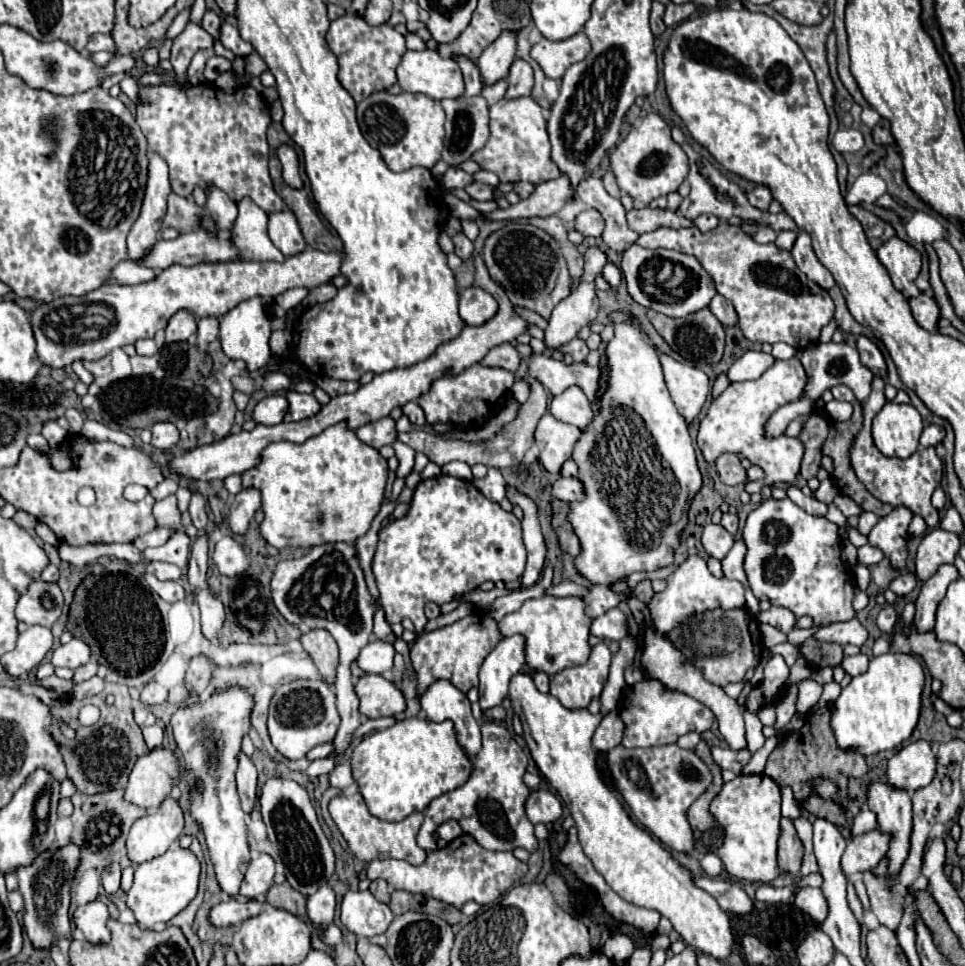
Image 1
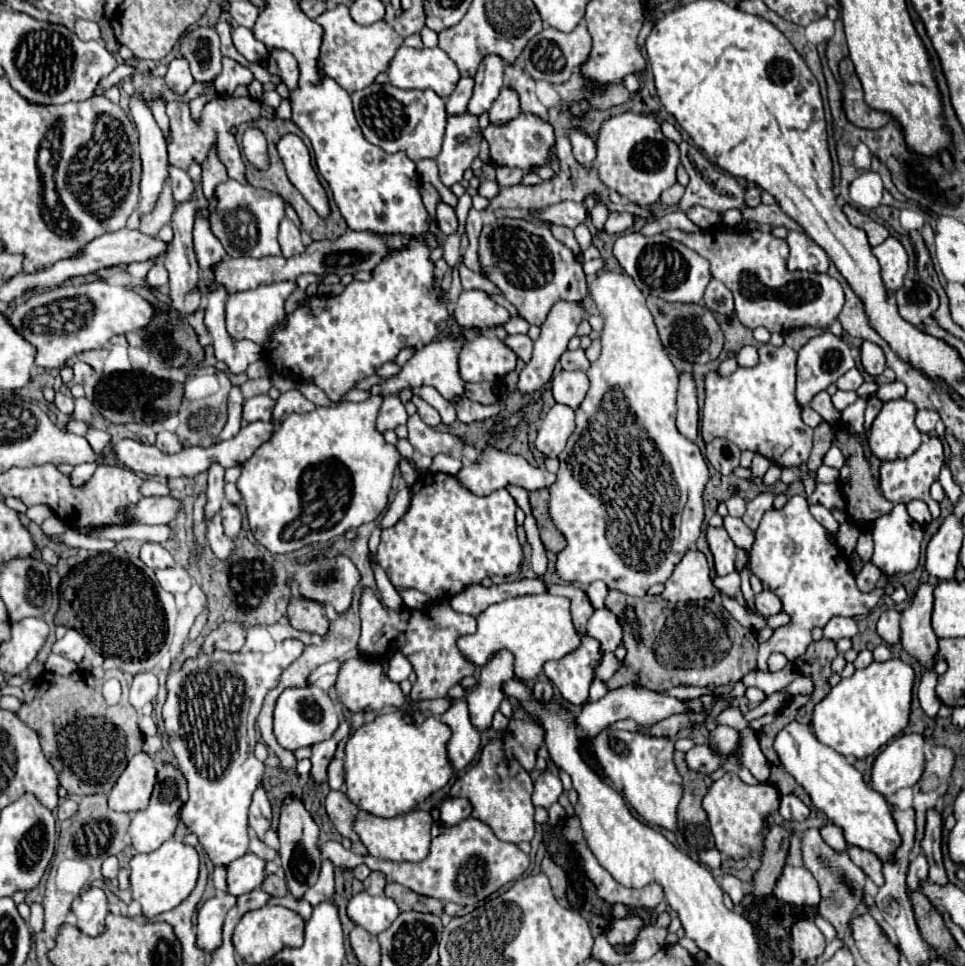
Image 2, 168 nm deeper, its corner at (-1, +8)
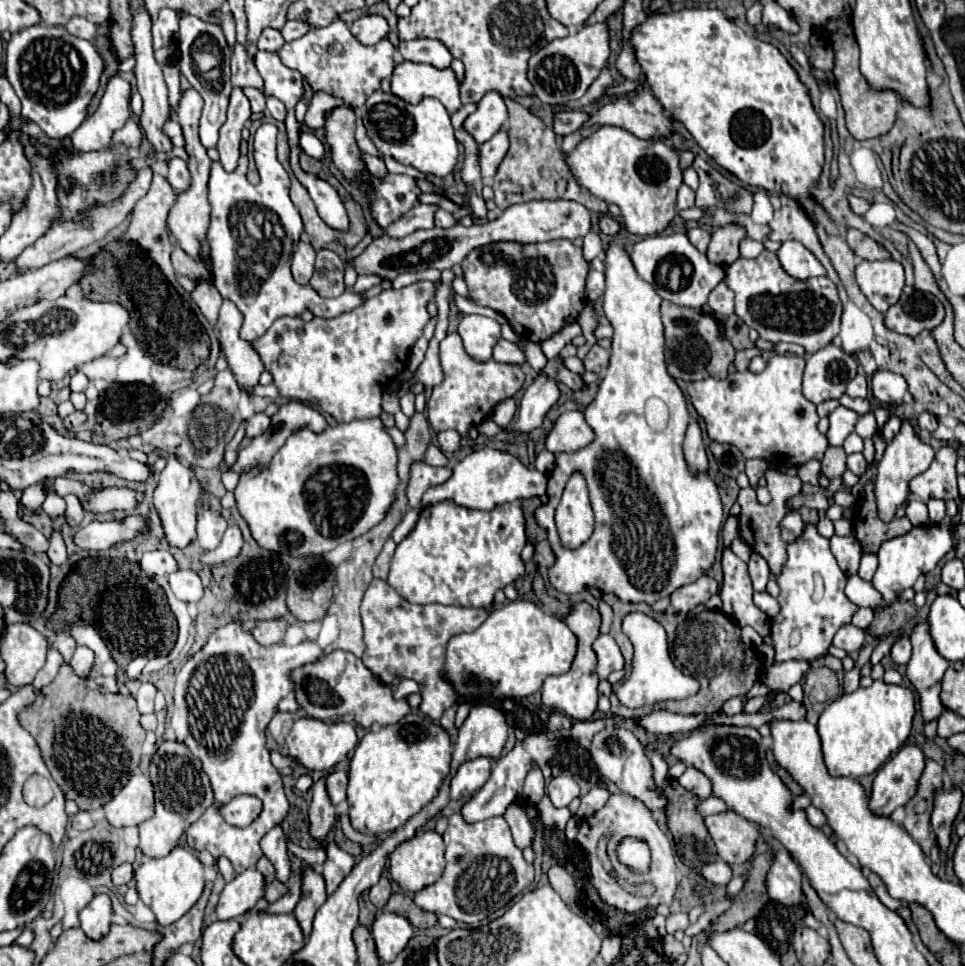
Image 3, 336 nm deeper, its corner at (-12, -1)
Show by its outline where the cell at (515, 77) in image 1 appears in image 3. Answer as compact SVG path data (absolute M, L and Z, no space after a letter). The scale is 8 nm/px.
M500 130L486 144L480 146L480 170L484 178L492 178L496 174L506 150L508 150L506 130Z

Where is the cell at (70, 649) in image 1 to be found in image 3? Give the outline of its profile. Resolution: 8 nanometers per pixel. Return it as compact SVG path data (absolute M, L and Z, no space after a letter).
M78 646L76 648L76 652L74 652L74 656L72 656L72 666L74 666L74 672L78 674L78 676L88 676L90 674L90 670L92 670L92 666L94 666L94 652L90 650L90 648L86 648L86 646Z

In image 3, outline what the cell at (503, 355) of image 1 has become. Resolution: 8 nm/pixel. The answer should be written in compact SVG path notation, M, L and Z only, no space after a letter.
M448 334L440 342L438 356L444 380L434 386L426 404L428 422L436 434L442 430L456 430L462 438L466 438L472 426L488 420L494 406L506 398L512 398L524 384L524 372L516 364L500 364L494 360L472 362L472 358L464 352L462 338L458 334Z

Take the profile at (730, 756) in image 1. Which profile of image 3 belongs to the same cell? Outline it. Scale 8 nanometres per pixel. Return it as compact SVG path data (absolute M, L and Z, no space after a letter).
M688 766L686 772L678 778L678 784L680 784L682 788L690 790L692 794L696 794L700 800L704 800L704 798L708 798L708 796L712 794L712 784L710 784L710 780L708 780L702 772L698 772L696 768L692 768L692 766Z

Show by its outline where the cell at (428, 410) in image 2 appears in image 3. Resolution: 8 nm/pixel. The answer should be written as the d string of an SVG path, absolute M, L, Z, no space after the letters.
M446 430L438 434L438 444L442 452L456 452L460 448L460 436L454 430Z

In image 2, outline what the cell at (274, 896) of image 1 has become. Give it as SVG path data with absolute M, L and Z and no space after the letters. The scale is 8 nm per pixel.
M267 875L267 879L263 881L263 887L261 887L265 893L269 895L277 895L277 897L283 897L283 895L289 895L289 889L287 889L287 883L279 877L279 875Z

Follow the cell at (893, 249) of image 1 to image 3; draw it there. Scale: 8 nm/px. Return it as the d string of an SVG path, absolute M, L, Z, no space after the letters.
M894 260L884 262L858 262L856 266L856 282L860 292L868 298L868 302L884 312L892 304L898 302L904 288L904 270Z

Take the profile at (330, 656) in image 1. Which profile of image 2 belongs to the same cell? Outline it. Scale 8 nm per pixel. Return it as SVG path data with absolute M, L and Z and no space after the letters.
M291 599L289 609L287 609L287 617L289 617L291 625L299 631L317 633L321 637L325 637L329 631L329 619L325 617L325 607L315 601Z

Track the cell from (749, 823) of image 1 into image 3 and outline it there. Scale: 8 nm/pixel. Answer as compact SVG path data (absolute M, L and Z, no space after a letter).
M730 810L704 818L704 824L714 840L718 856L724 862L742 864L752 858L758 838L758 828L752 822Z

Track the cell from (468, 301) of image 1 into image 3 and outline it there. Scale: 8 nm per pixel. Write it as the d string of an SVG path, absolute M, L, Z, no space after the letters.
M462 316L458 334L464 342L466 354L476 362L486 362L500 338L500 324L486 316Z

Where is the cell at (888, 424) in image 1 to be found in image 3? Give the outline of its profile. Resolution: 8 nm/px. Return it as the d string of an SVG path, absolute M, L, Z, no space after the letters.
M904 422L900 434L894 436L894 440L886 446L886 452L878 464L878 472L876 472L876 480L874 480L874 496L876 496L876 504L878 504L878 518L884 524L890 524L894 520L894 512L902 506L906 506L906 500L910 496L908 490L908 482L916 476L922 474L924 470L928 470L928 466L934 460L934 450L930 444L924 444L914 428Z

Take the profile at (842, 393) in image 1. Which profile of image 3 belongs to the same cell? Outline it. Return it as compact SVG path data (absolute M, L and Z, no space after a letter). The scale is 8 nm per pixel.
M858 374L846 388L846 394L850 398L866 398L868 394L868 382L866 382L866 376L864 374Z

